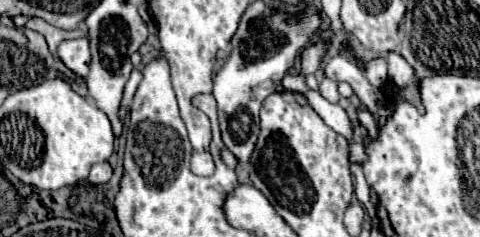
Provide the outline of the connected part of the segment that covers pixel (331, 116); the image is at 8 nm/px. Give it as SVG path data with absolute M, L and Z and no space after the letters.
M309 90L308 93L306 93L306 99L308 99L308 103L312 105L312 109L324 119L324 123L326 123L328 127L332 127L336 133L344 135L350 143L354 143L354 141L352 141L350 119L348 119L346 111L344 111L340 105L334 105L334 103L326 101L326 99L322 97L322 93L317 90Z

